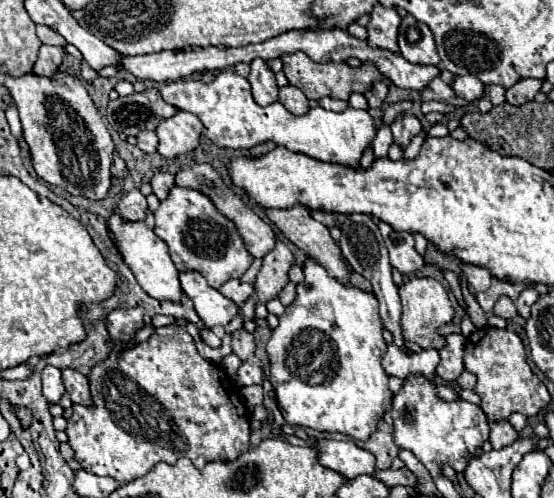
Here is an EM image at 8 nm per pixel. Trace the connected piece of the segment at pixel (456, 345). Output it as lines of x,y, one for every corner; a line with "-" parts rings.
449,335
447,345
439,351
441,361
437,365
437,373
443,379
457,379
463,371
463,335

